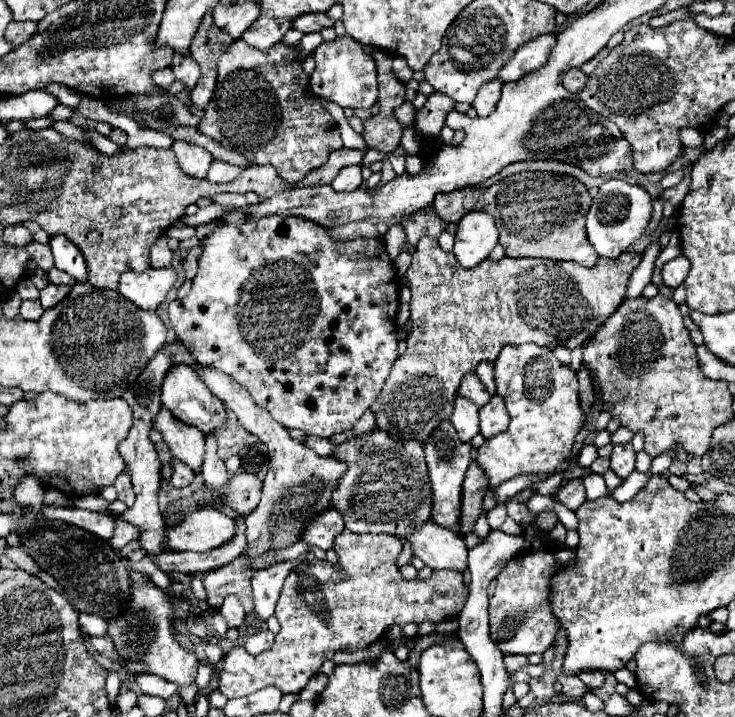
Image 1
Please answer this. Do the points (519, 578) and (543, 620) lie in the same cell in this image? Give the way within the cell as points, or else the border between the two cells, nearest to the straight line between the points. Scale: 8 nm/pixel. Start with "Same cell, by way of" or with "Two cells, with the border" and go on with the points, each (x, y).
Same cell, by way of (529, 599)

